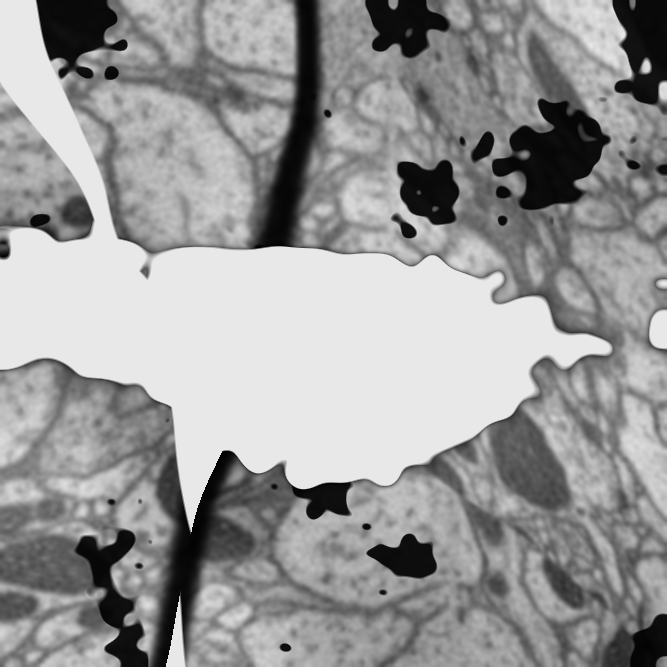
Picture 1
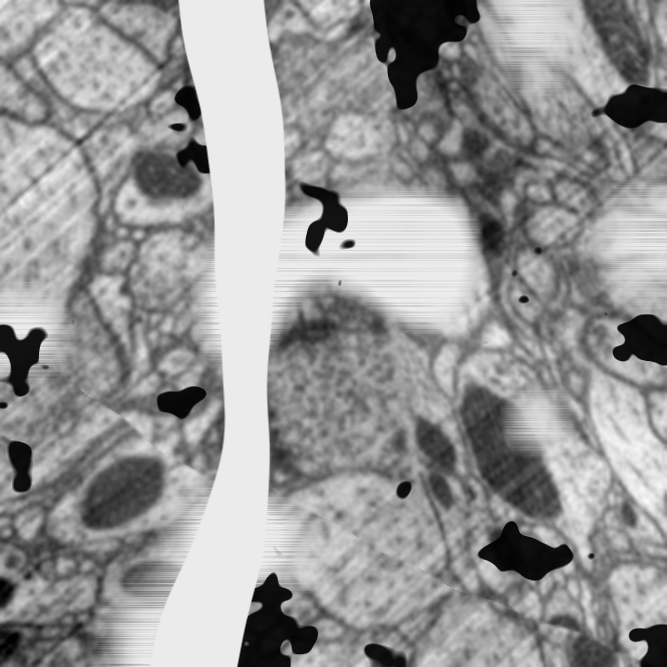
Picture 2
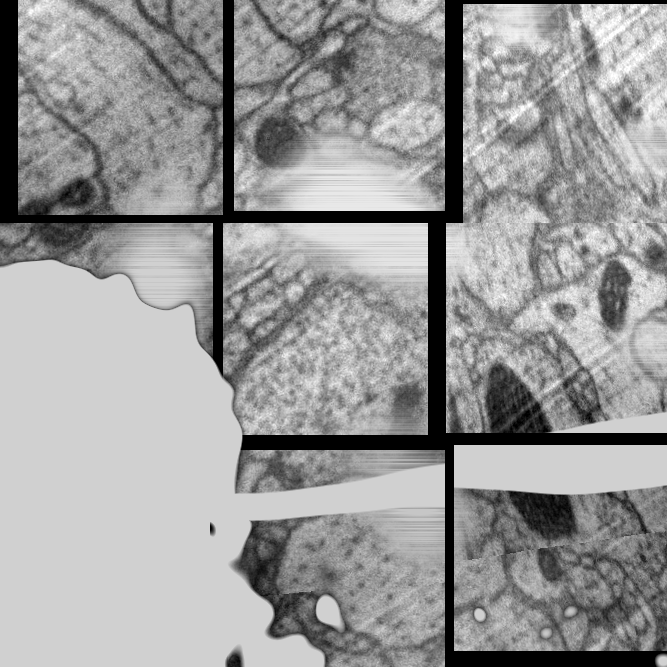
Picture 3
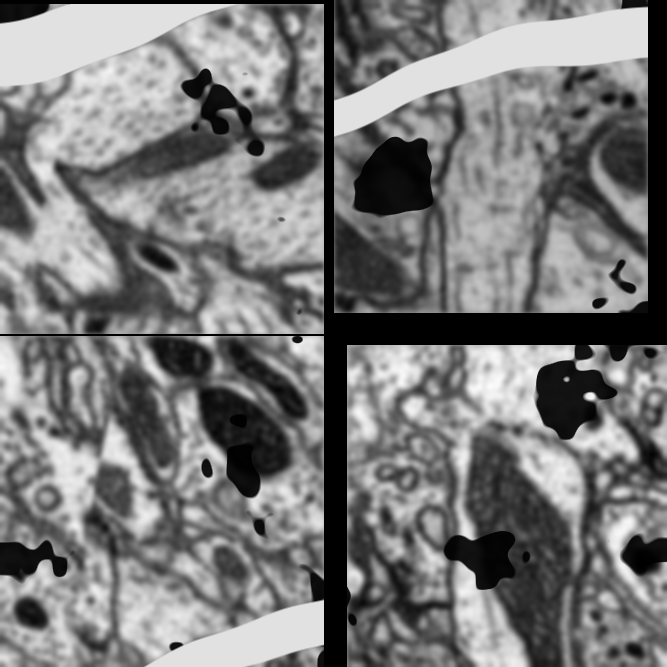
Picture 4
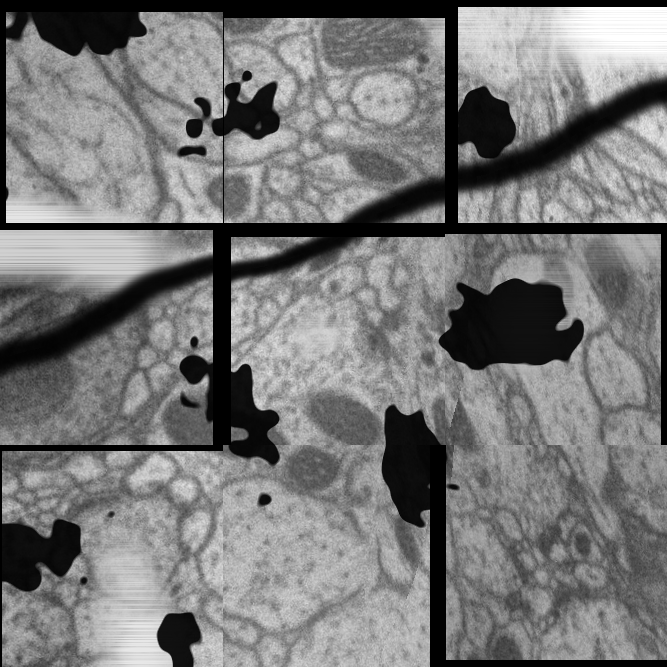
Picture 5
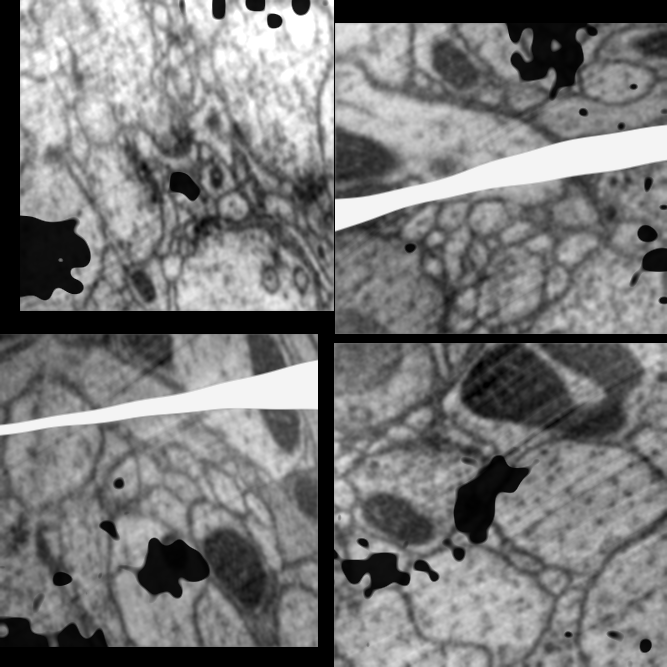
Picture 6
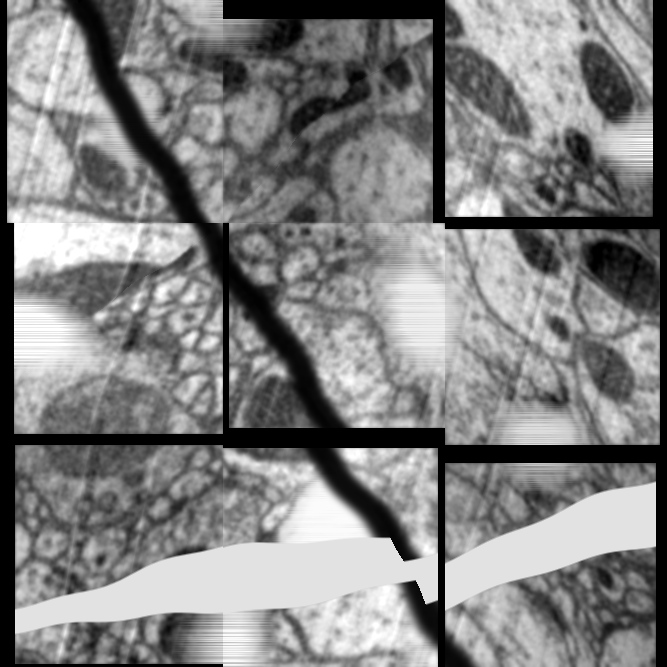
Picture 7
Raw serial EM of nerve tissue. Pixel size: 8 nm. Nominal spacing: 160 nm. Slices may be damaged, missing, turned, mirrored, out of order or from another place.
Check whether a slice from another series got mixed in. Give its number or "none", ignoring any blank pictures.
4

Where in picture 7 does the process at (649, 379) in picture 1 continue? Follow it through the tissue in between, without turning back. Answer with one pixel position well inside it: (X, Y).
(608, 318)

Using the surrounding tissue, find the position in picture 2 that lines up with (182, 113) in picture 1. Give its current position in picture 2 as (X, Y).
(56, 160)

